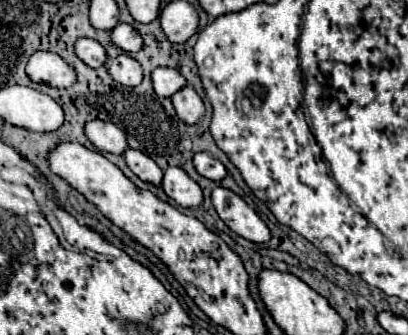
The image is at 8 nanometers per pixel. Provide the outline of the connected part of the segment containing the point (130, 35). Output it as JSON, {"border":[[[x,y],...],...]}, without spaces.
{"border":[[[118,24],[112,32],[110,32],[110,42],[116,48],[122,48],[124,52],[138,52],[142,48],[142,38],[140,34],[130,26],[130,24]]]}

